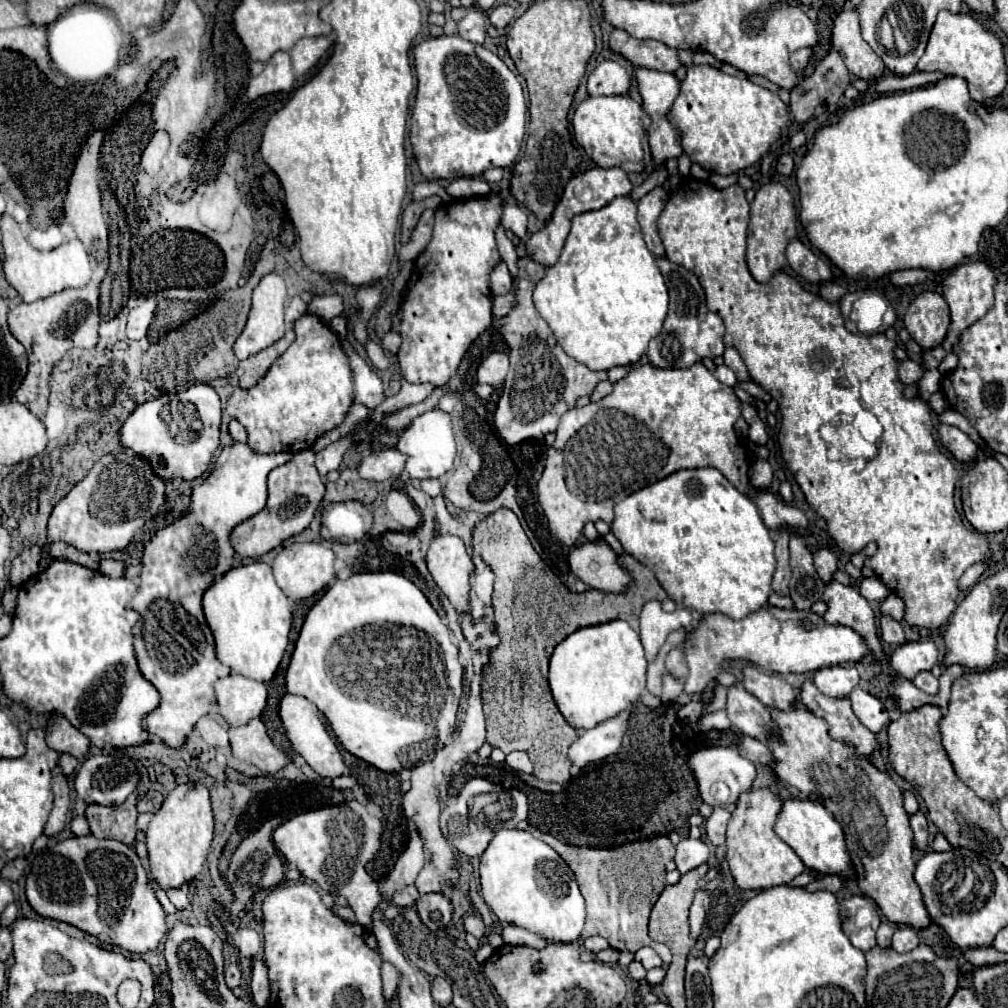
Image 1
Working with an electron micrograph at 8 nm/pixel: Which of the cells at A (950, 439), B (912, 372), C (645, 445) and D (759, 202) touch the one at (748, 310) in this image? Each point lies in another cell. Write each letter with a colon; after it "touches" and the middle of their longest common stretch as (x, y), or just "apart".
A: touches (935, 434)
B: touches (898, 375)
C: apart
D: touches (745, 254)

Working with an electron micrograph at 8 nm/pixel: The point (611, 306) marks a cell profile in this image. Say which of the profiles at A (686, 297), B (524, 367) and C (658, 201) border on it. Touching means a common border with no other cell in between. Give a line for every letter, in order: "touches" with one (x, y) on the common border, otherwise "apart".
A: touches (668, 302)
B: touches (554, 334)
C: touches (642, 232)

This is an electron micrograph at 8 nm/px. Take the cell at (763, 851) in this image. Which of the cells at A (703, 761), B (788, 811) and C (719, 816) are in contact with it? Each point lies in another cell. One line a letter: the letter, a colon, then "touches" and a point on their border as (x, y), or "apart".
A: touches (743, 791)
B: touches (784, 840)
C: touches (726, 829)

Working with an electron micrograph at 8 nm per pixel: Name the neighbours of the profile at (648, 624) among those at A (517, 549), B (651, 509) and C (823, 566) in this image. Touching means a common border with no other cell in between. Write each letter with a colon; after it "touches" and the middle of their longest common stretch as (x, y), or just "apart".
A: touches (639, 617)
B: touches (686, 607)
C: apart

